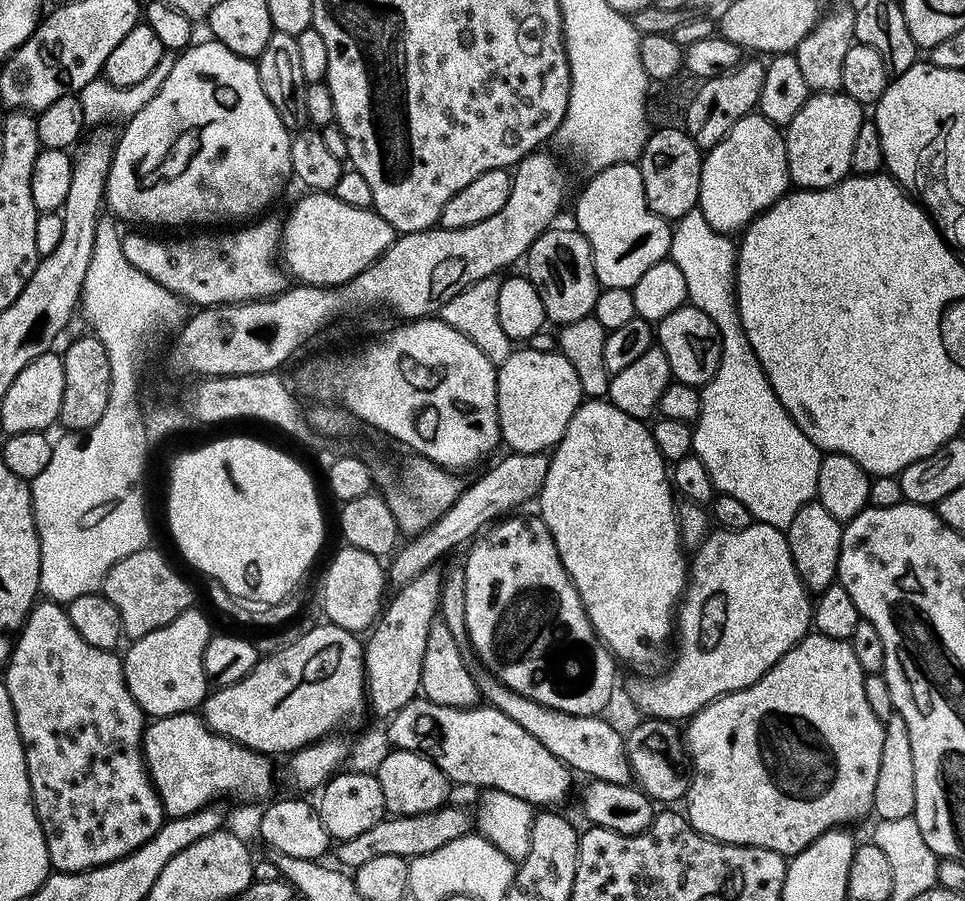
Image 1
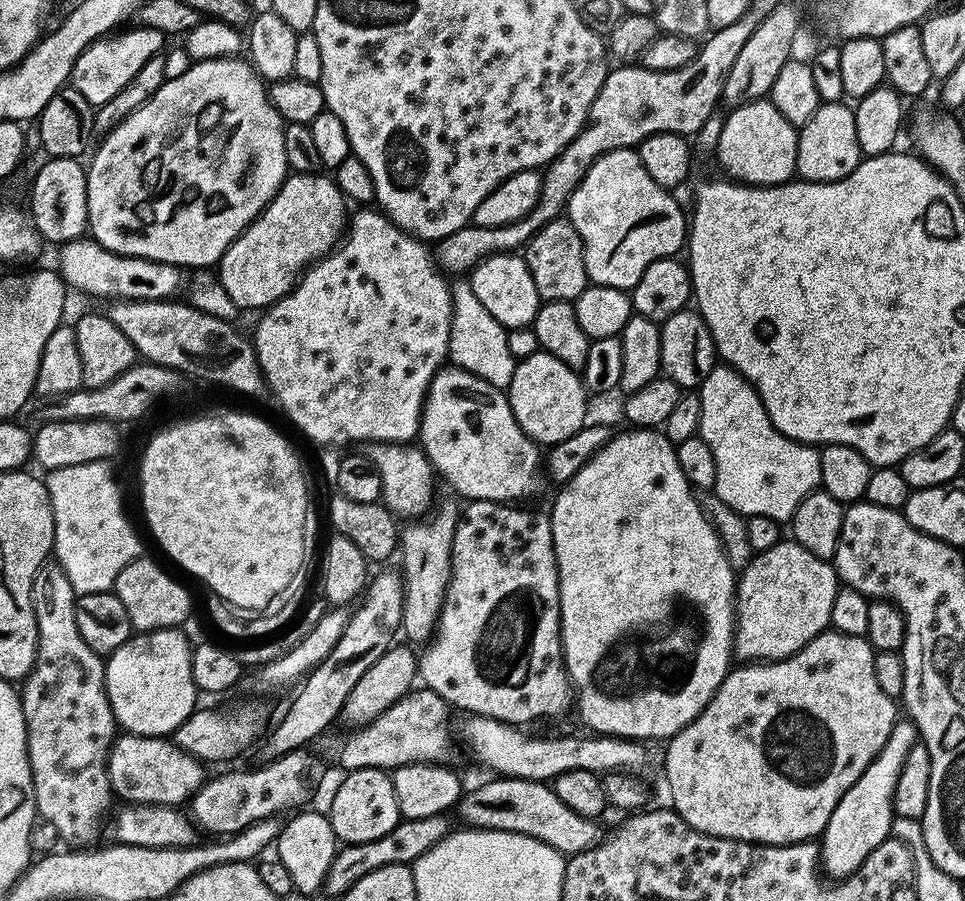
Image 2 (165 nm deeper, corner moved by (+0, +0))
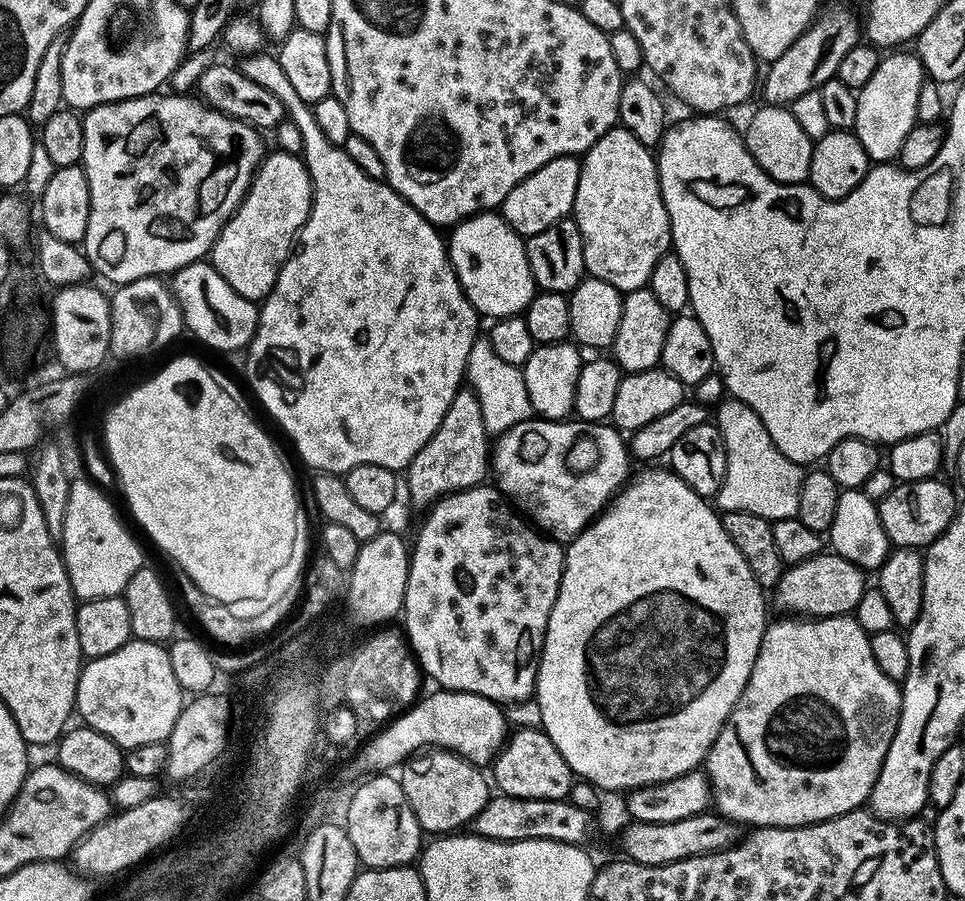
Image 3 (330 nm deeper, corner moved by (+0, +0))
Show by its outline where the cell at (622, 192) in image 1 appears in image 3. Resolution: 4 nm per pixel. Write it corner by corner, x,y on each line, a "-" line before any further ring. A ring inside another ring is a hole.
622,126
611,128
609,132
602,134
602,138
598,138
598,142
594,142
594,146
583,153
580,177
578,178
578,194
574,200
572,211
578,230
584,239
584,267
587,275
602,282
610,282
610,286
614,286
622,294
645,287
650,274
654,274
654,266
658,266
658,258
669,255
672,248
672,227
662,198
660,172
656,169
656,156
646,146
642,146
642,142
638,142
638,138
634,138
634,134
630,134
630,130
626,130

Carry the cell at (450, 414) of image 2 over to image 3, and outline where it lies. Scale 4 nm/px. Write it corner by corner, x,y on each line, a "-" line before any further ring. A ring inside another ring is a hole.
575,418
526,419
497,435
490,448
490,472
494,477
495,487
499,488
537,529
561,542
571,542
612,503
616,493
629,479
628,462
630,463
629,445
611,423
587,424
586,421

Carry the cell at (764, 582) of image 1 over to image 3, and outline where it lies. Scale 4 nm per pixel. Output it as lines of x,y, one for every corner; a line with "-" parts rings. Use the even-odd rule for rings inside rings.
821,554
783,569
781,578
774,587
776,604
788,611
785,613
795,614
800,618
852,614
866,589
864,576
865,573
846,558
835,554

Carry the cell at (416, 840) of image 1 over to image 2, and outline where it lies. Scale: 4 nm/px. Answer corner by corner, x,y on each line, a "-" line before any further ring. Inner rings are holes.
488,778
481,788
461,795
458,813
469,829
488,828
492,832
517,832
549,844
565,854
585,852
600,843
602,831
599,823
590,817
580,816
566,806
547,783
538,780

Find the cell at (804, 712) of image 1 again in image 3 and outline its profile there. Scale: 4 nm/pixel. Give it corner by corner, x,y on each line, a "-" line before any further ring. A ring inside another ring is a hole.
845,614
842,616
822,616
819,618
784,618
788,620
776,620
767,625
764,630
764,637
760,643
758,650
758,658
754,670
750,674
750,678
746,682
746,686
742,690
742,694
738,698
738,702
734,706
734,710
729,714
727,722
722,726
722,730
718,734
718,738
710,746
708,755
704,758
702,765
703,771
707,773
708,784
711,788
711,803
714,805
715,811
719,815
726,817
727,820
735,822
737,825
755,826
757,828
801,828
807,824
820,826
823,820
832,820
835,816
844,816
847,812
852,812
860,803
867,801
872,794
872,787
878,778
878,770
882,770
882,762
886,758
886,750
890,750
890,742
896,733
896,727
900,721
900,697
902,688
899,683
890,678
886,678
886,674
882,674
882,670
878,670
878,662
874,662
874,654
870,654
870,636
864,632
862,626
856,620
855,615

